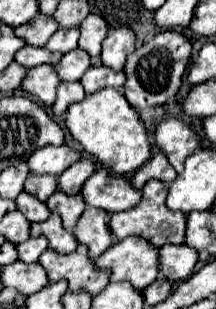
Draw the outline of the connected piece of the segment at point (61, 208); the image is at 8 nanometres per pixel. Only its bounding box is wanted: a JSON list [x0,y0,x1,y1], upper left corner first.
[46,191,86,231]

